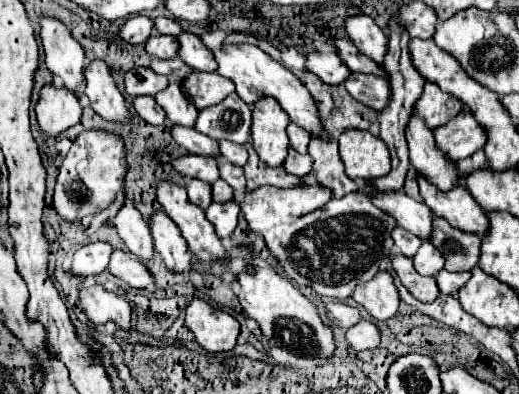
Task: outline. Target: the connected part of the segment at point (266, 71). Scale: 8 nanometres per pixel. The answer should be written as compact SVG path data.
M231 44L231 46L223 46L221 50L215 50L215 58L219 64L217 72L235 82L237 94L245 104L253 106L263 96L271 96L279 102L279 106L289 114L289 118L295 124L309 130L311 134L321 134L317 108L315 108L315 102L313 102L311 94L307 92L307 88L299 82L299 78L291 70L281 66L277 60L273 60L261 48L247 46L247 44Z

